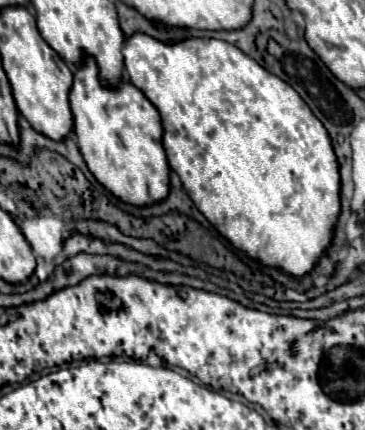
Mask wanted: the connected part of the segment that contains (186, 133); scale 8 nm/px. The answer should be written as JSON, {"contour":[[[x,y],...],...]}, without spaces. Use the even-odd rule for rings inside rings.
{"contour":[[[136,33],[124,43],[122,53],[124,53],[124,65],[128,71],[130,83],[146,95],[146,99],[158,109],[158,113],[162,117],[164,149],[168,155],[170,169],[180,177],[186,193],[190,195],[194,205],[200,209],[200,213],[216,227],[216,231],[224,239],[228,239],[236,249],[244,251],[248,257],[252,257],[264,265],[276,267],[292,277],[304,277],[306,273],[310,273],[318,265],[320,257],[326,255],[326,249],[332,245],[334,227],[338,223],[342,205],[340,205],[340,171],[338,171],[338,161],[336,161],[336,153],[332,147],[332,139],[330,139],[326,127],[322,125],[322,121],[310,111],[306,101],[286,81],[272,75],[270,71],[260,67],[252,57],[246,57],[238,47],[234,47],[226,41],[192,37],[192,39],[186,39],[184,43],[170,47],[148,35]]]}

